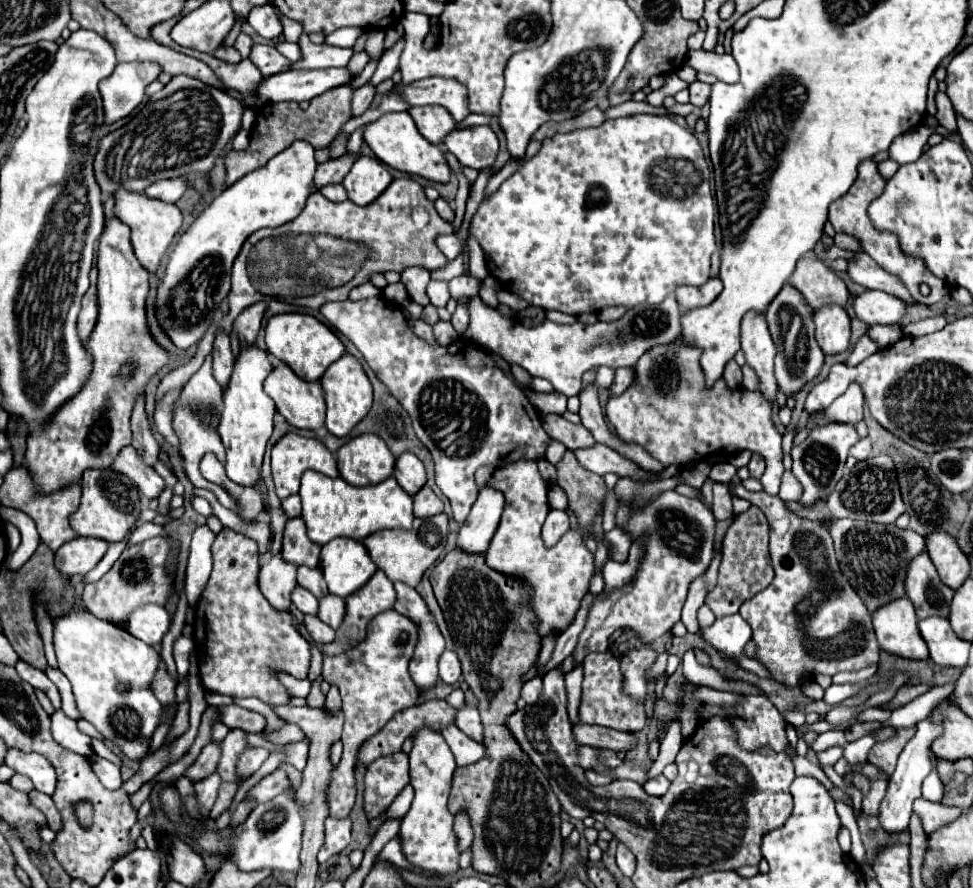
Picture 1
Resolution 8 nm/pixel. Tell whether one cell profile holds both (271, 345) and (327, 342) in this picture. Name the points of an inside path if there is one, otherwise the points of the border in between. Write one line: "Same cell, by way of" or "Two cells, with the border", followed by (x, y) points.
Same cell, by way of (289, 336), (320, 329)

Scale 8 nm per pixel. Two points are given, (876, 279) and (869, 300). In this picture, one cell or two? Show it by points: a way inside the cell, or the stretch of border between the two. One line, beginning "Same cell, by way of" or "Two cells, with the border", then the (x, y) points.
Two cells, with the border (865, 290), (873, 289), (891, 293), (904, 301), (907, 306)

